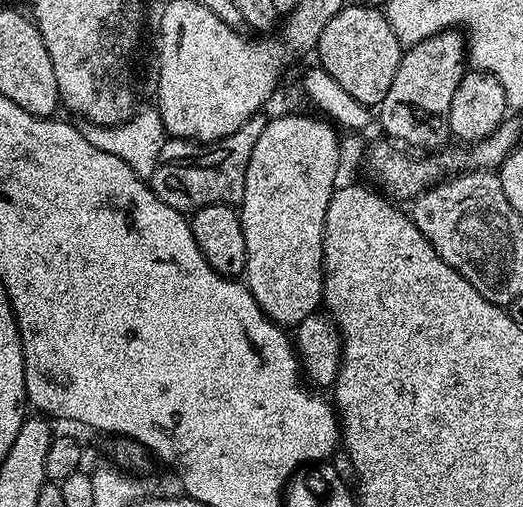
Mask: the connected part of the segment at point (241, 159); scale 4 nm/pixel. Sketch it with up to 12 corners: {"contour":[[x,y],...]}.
{"contour":[[266,119],[218,142],[170,137],[147,177],[182,212],[240,207]]}

